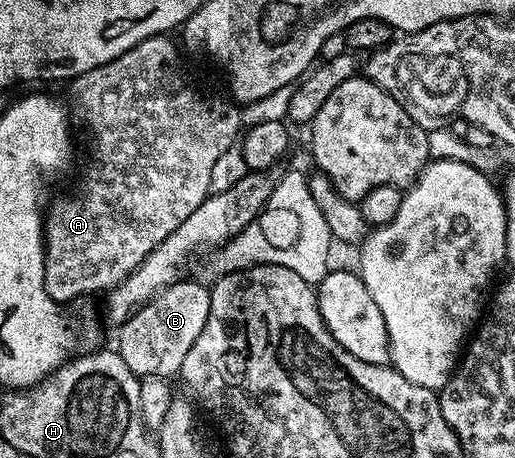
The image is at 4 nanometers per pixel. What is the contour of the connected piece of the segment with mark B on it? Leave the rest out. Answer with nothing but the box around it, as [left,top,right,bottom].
[116,279,210,378]

